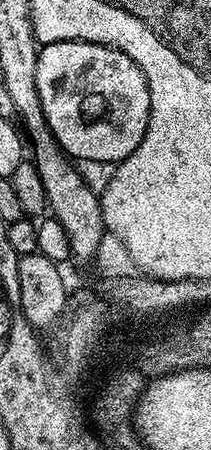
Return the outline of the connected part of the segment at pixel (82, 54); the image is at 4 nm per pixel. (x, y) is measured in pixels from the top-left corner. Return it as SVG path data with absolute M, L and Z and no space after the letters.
M63 40L53 44L43 45L39 49L40 57L36 67L36 85L38 86L38 98L42 102L42 110L46 114L46 122L50 130L56 135L56 142L64 149L69 157L92 158L119 162L124 160L128 155L142 142L146 134L148 125L148 115L150 114L150 90L142 70L125 52L119 52L116 48L109 48L106 44L91 44L88 40Z

